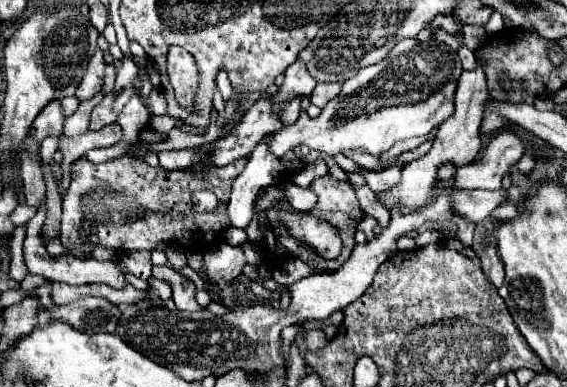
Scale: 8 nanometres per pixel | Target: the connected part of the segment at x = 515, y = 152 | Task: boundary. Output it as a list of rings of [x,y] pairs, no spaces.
[[[512,130],[496,132],[478,162],[466,164],[456,170],[454,188],[484,188],[500,190],[502,178],[512,164],[516,164],[526,150],[522,138]]]

